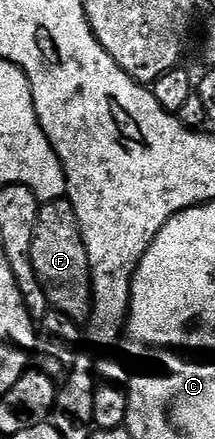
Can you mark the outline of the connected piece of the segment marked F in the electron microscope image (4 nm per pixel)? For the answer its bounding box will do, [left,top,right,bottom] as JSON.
[32,199,92,323]

